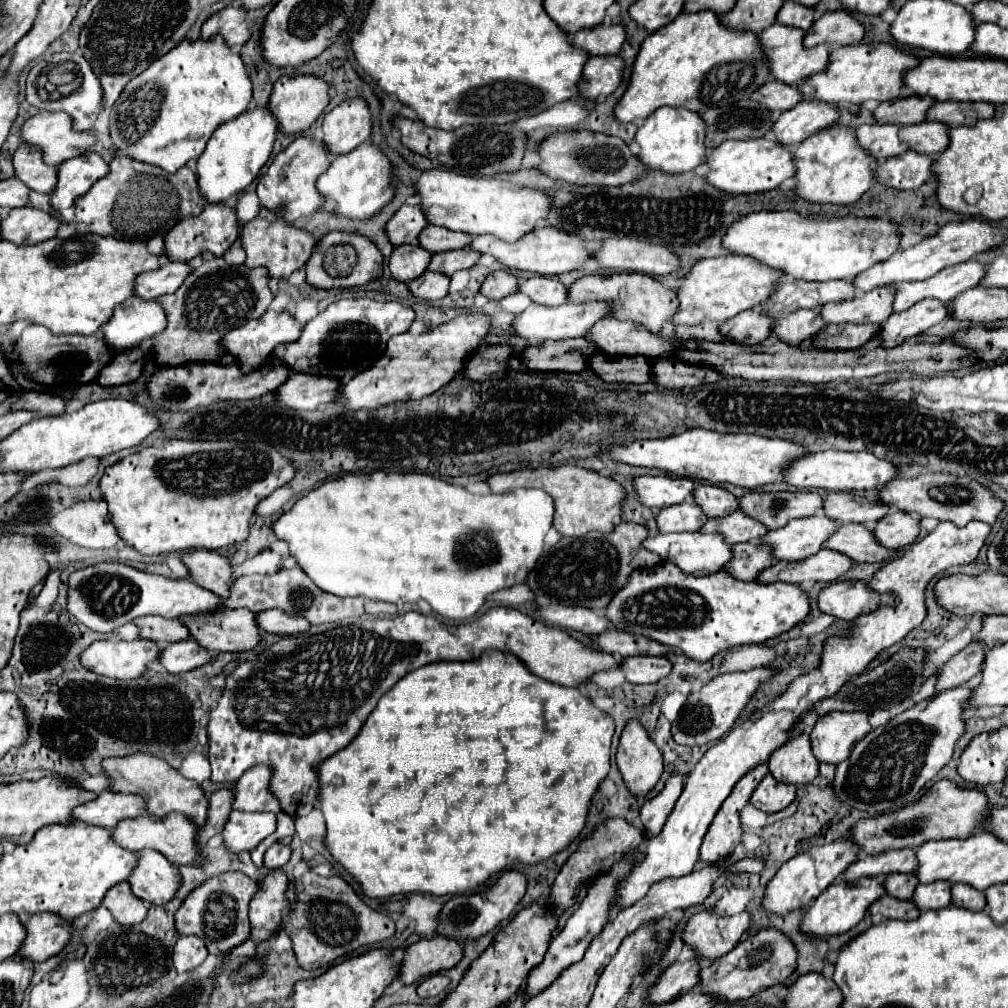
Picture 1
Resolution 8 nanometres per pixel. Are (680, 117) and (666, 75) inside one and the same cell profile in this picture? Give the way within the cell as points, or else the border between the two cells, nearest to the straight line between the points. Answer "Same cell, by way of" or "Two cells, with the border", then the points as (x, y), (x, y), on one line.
Two cells, with the border (639, 123), (642, 123), (649, 115), (652, 115), (659, 107), (664, 106), (685, 107), (685, 109), (702, 114)

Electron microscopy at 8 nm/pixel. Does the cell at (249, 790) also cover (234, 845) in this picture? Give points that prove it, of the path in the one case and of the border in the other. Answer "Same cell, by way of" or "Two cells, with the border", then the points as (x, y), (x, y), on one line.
Two cells, with the border (232, 810), (240, 811), (243, 813), (271, 812), (276, 814)

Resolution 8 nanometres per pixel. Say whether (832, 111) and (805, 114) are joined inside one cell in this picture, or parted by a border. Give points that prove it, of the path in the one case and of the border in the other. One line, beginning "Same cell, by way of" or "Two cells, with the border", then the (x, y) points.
Same cell, by way of (817, 108)

